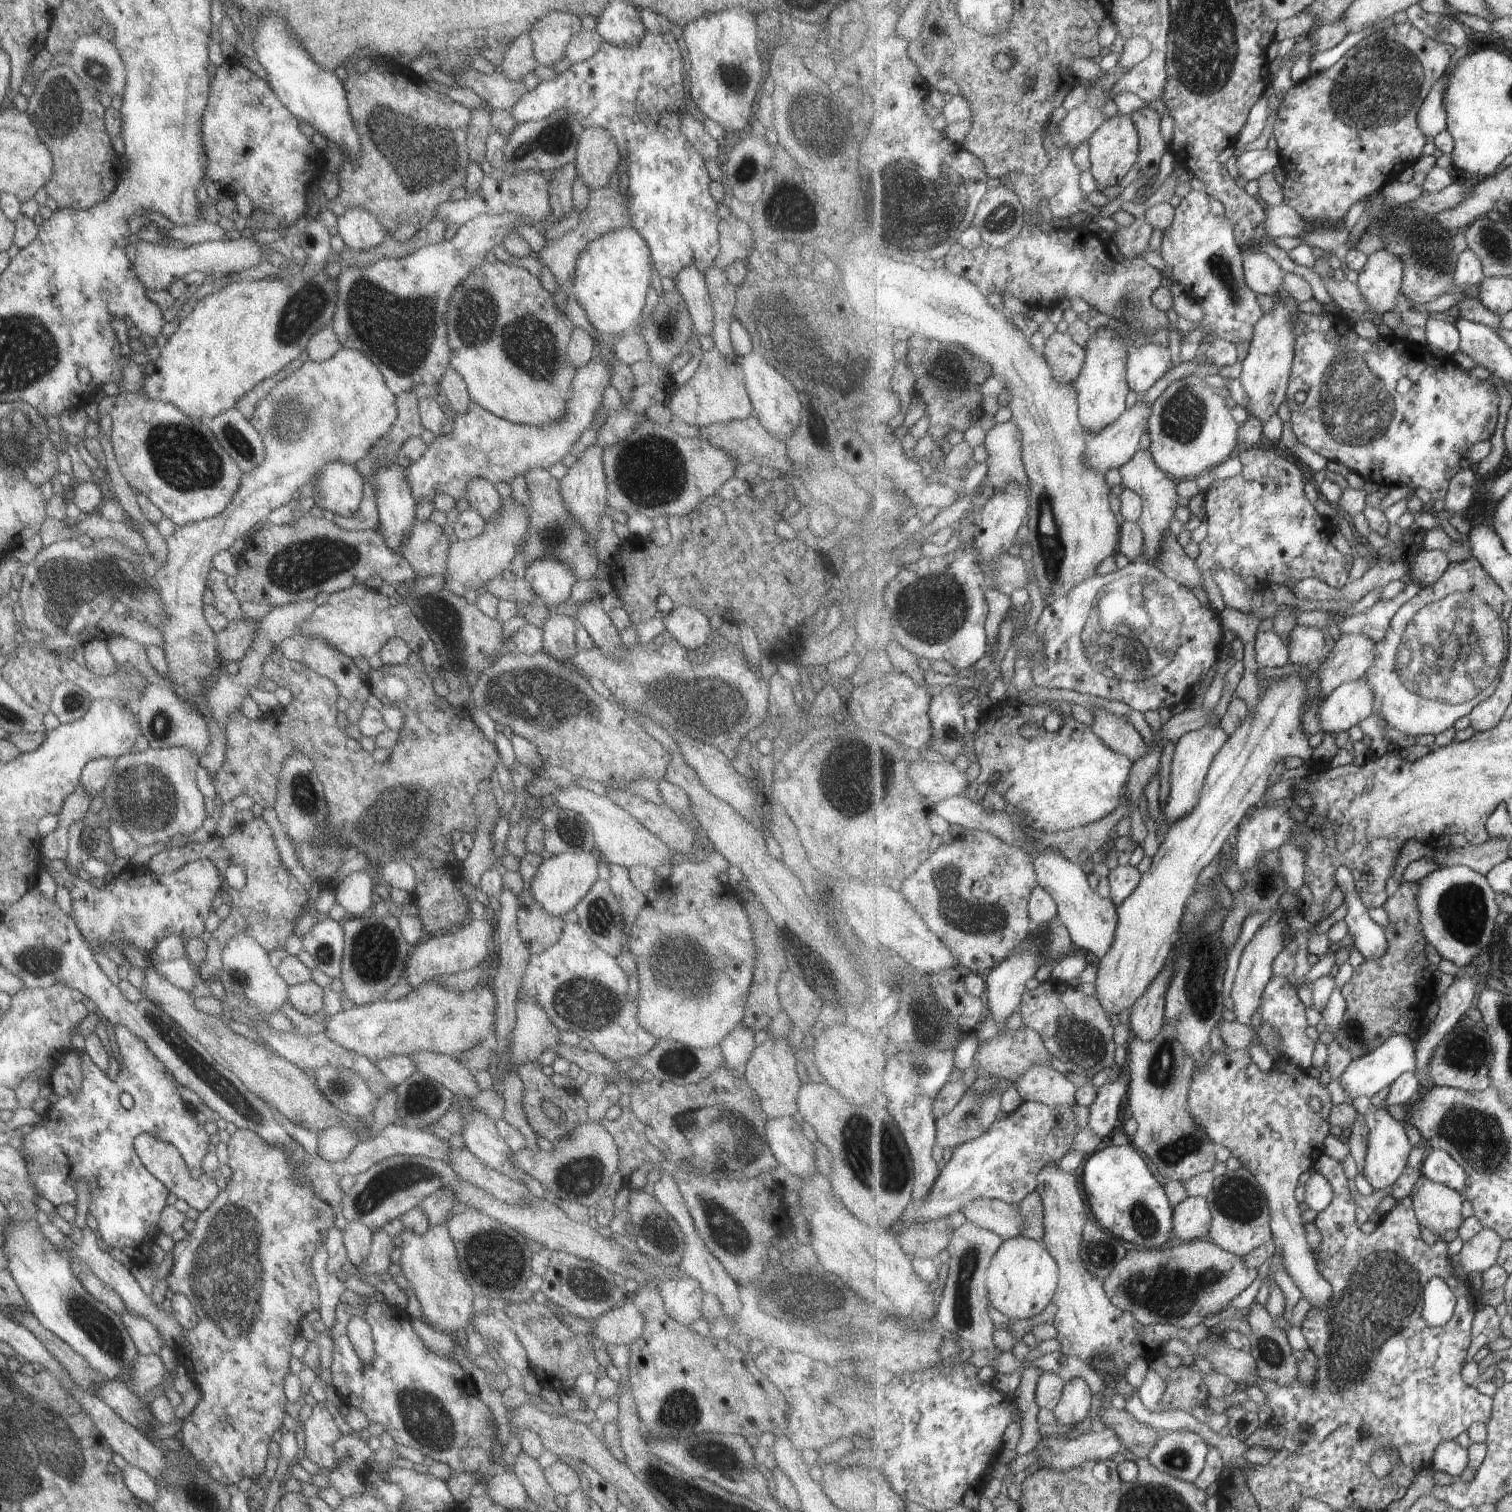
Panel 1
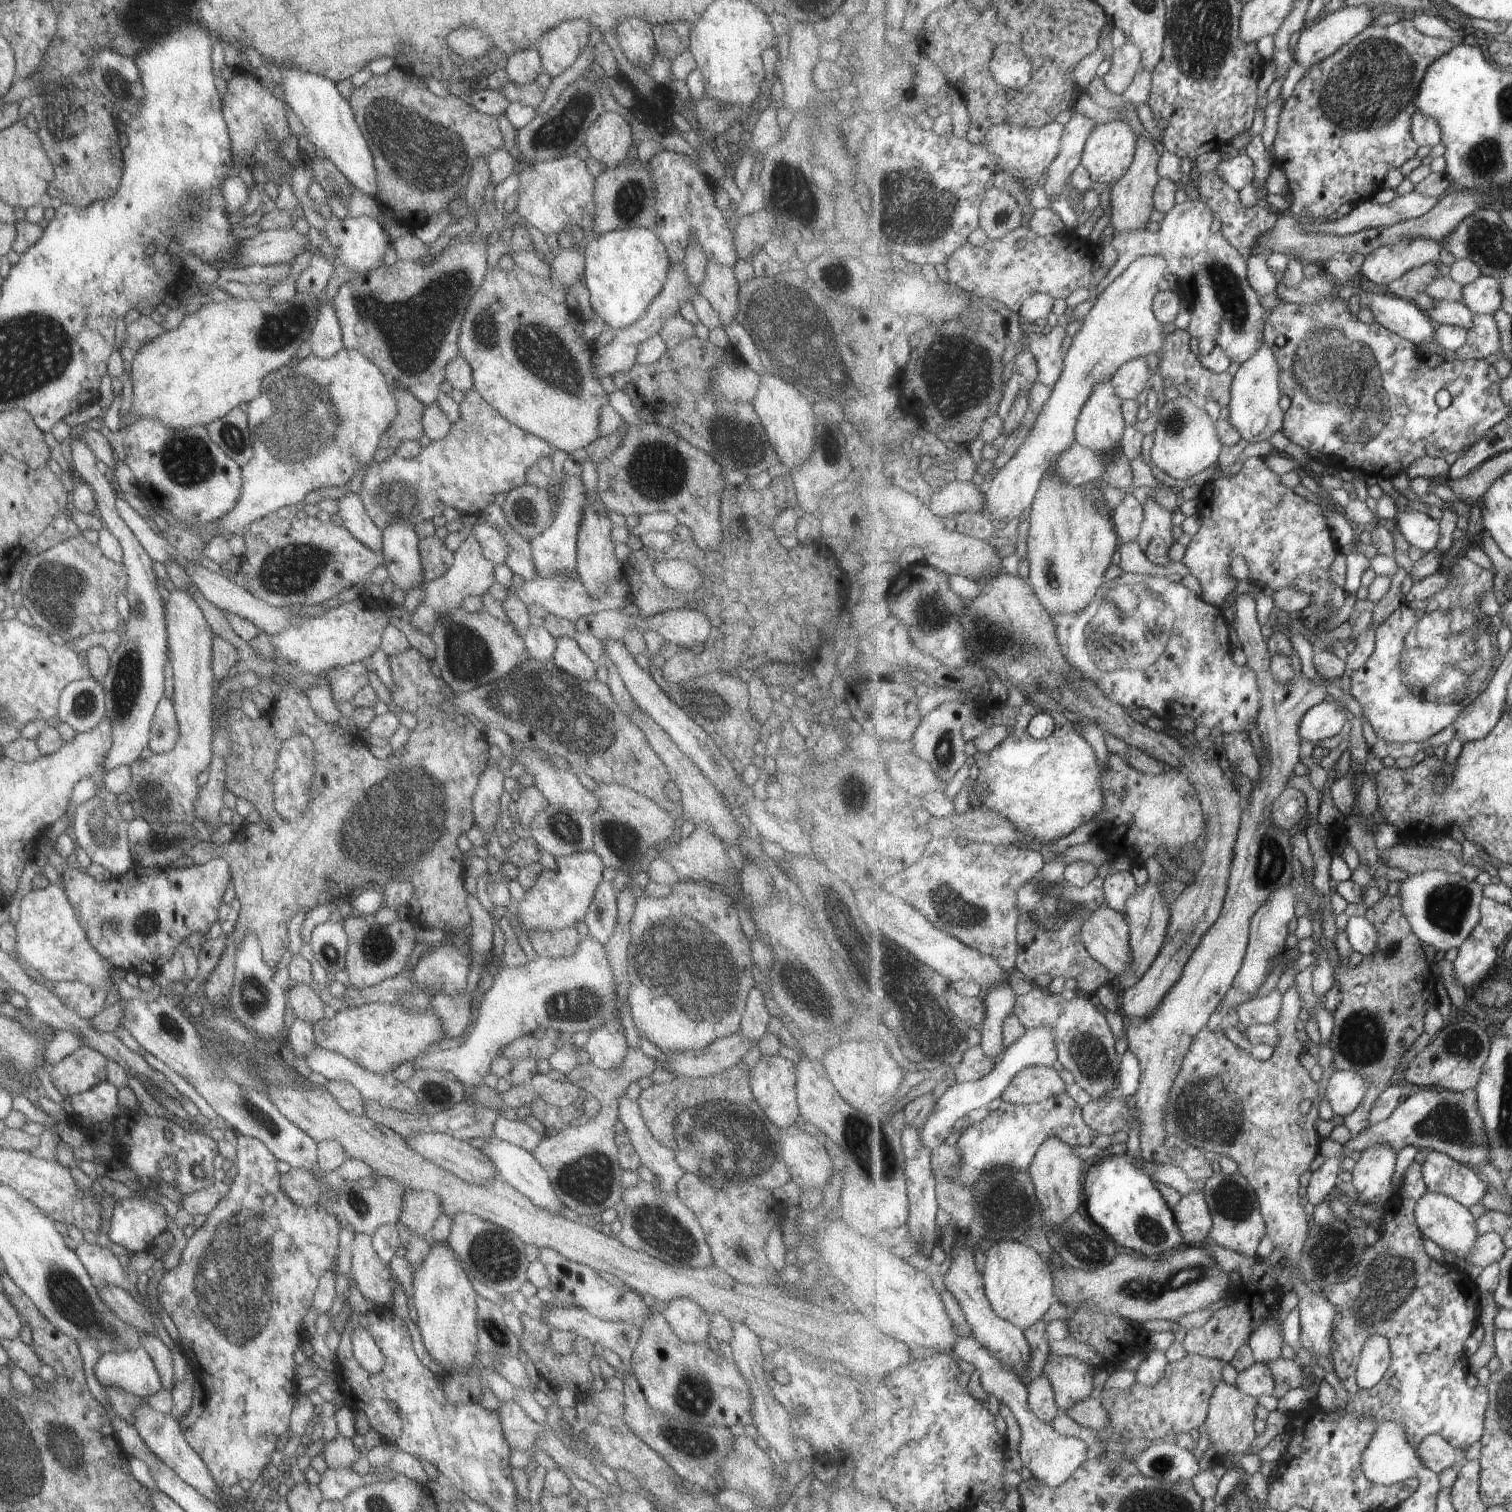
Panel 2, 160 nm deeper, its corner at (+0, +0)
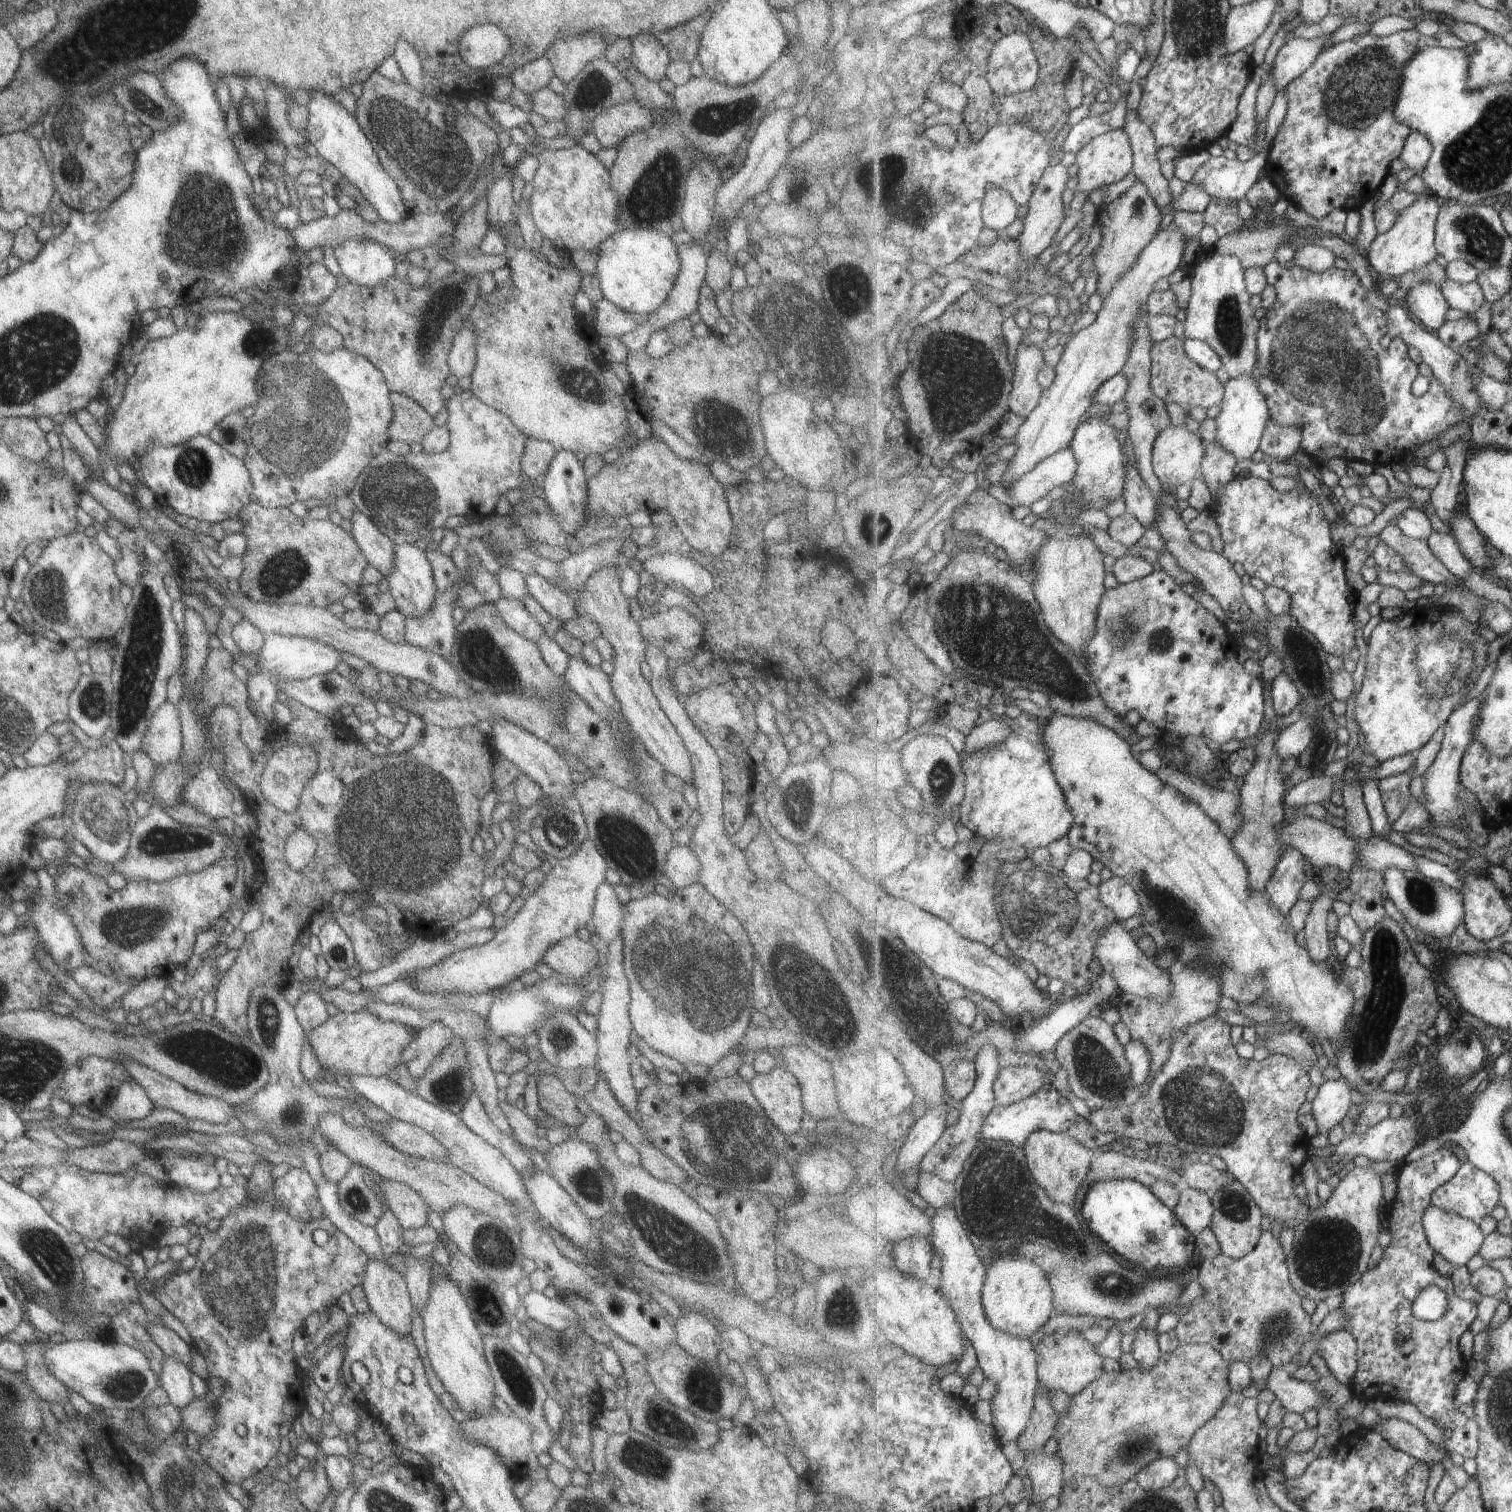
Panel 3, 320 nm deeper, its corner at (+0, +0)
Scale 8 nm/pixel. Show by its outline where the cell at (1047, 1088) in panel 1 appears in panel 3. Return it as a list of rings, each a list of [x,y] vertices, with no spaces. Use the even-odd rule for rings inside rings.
[[[1031,1065],[1001,1067],[994,1084],[996,1104],[1008,1107],[1036,1095],[1047,1082],[1047,1074]]]

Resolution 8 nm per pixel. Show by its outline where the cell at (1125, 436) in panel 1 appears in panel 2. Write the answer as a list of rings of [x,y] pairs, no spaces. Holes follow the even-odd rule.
[[[1075,441],[1058,460],[1056,472],[1066,485],[1085,486],[1099,479],[1106,469],[1104,457]]]

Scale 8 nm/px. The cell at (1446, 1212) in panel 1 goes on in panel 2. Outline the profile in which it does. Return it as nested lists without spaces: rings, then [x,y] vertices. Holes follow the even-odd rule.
[[[1428,1191],[1416,1206],[1416,1219],[1425,1238],[1454,1254],[1456,1261],[1453,1262],[1453,1266],[1464,1271],[1466,1261],[1480,1235],[1477,1219],[1475,1220],[1475,1216],[1469,1212],[1469,1208],[1447,1195]]]

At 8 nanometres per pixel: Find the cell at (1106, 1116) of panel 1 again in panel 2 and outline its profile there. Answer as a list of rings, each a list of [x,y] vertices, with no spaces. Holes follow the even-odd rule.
[[[1128,1049],[1121,1053],[1117,1088],[1112,1093],[1106,1095],[1105,1098],[1135,1098],[1141,1083],[1142,1068],[1140,1060],[1131,1049]]]

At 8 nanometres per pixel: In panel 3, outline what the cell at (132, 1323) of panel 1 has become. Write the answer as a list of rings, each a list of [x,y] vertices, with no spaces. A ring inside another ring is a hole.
[[[169,1357],[162,1358],[158,1385],[167,1394],[168,1402],[175,1408],[183,1408],[196,1397],[192,1392],[190,1378],[191,1371],[184,1364]]]

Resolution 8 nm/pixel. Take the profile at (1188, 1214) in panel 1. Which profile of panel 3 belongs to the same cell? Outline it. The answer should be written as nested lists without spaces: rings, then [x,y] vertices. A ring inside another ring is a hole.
[[[1189,1186],[1180,1193],[1179,1204],[1174,1208],[1176,1215],[1181,1219],[1183,1226],[1187,1227],[1195,1236],[1212,1223],[1214,1204],[1212,1197],[1205,1191]]]

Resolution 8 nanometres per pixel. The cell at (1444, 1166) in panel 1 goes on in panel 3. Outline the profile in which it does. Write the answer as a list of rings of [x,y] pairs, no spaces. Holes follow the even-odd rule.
[[[1465,1161],[1457,1171],[1457,1174],[1441,1185],[1433,1193],[1433,1202],[1437,1208],[1459,1213],[1463,1218],[1481,1222],[1482,1218],[1491,1216],[1493,1210],[1501,1204],[1501,1185],[1483,1169],[1477,1168],[1471,1161]]]

